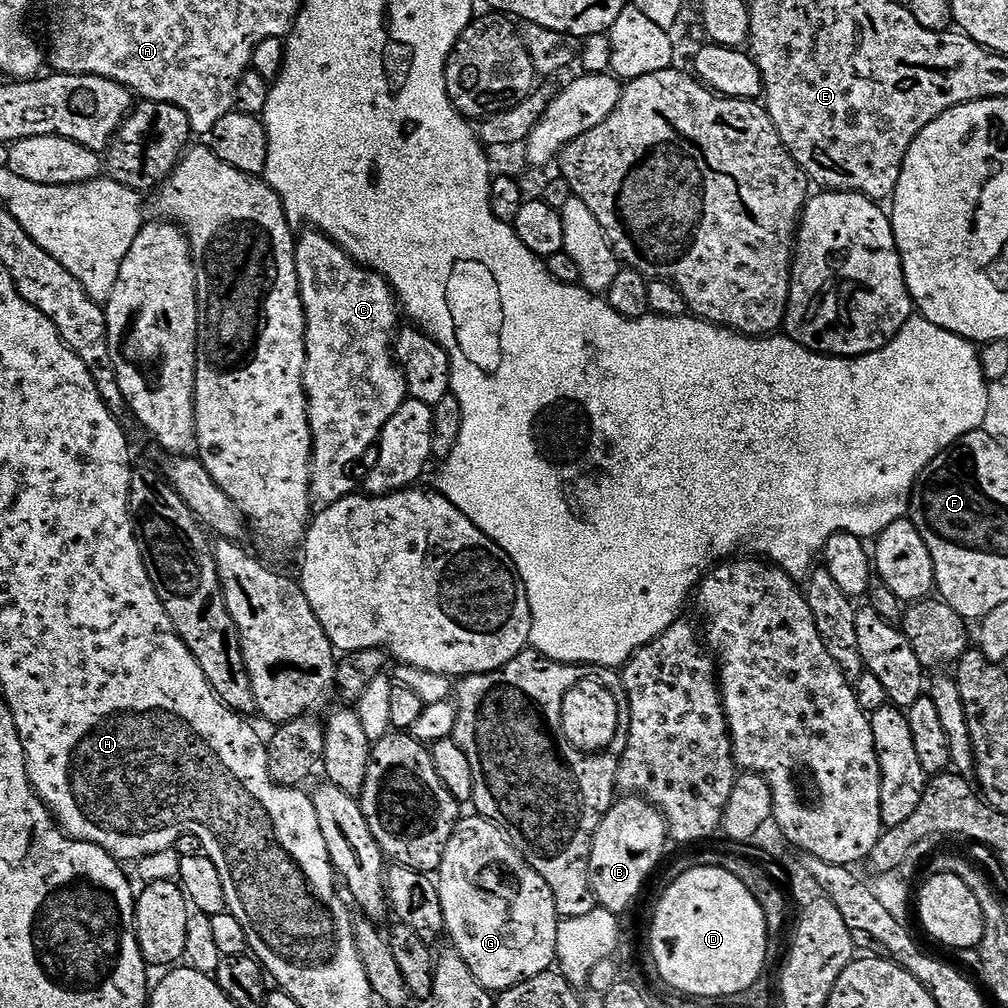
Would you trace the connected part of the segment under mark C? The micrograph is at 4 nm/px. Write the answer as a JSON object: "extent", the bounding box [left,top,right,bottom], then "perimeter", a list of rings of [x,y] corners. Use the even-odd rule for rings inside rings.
{"extent":[298,230,408,506],"perimeter":[[[308,230],[308,233],[303,237],[302,235],[298,240],[298,259],[304,263],[304,268],[308,271],[311,278],[310,287],[305,287],[304,301],[306,310],[306,342],[305,350],[308,353],[307,367],[310,369],[310,377],[307,379],[306,387],[311,396],[310,400],[310,423],[312,430],[312,472],[311,472],[311,488],[312,495],[317,503],[327,506],[329,504],[336,504],[345,497],[353,495],[356,488],[352,480],[350,470],[354,464],[358,463],[368,452],[377,445],[382,430],[386,426],[388,419],[395,414],[399,407],[405,402],[408,396],[408,385],[404,382],[404,373],[401,365],[396,360],[400,360],[404,354],[404,338],[405,331],[398,326],[400,320],[399,316],[404,312],[403,307],[398,306],[400,303],[397,293],[392,289],[392,285],[388,281],[388,272],[384,269],[376,268],[375,264],[369,263],[345,253],[344,249],[333,244],[327,236],[315,231]]]}

